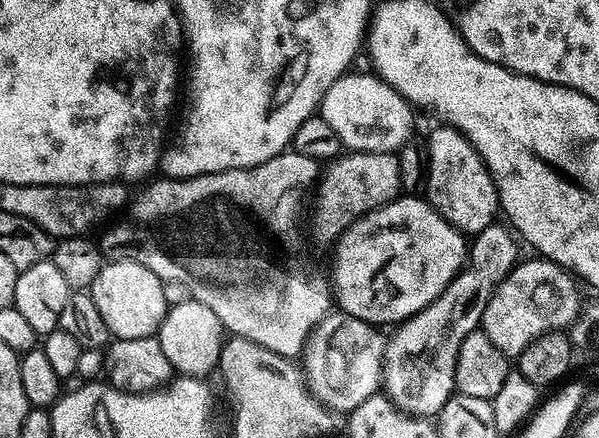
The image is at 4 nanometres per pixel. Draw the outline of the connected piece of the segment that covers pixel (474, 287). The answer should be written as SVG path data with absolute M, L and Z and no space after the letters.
M491 223L482 232L476 233L474 240L477 241L474 244L472 241L467 252L467 267L458 272L426 308L396 325L393 341L384 345L381 358L384 395L397 411L410 418L436 417L454 395L453 379L459 346L467 334L478 331L481 315L493 297L493 291L518 263L518 241L514 233L502 224Z

